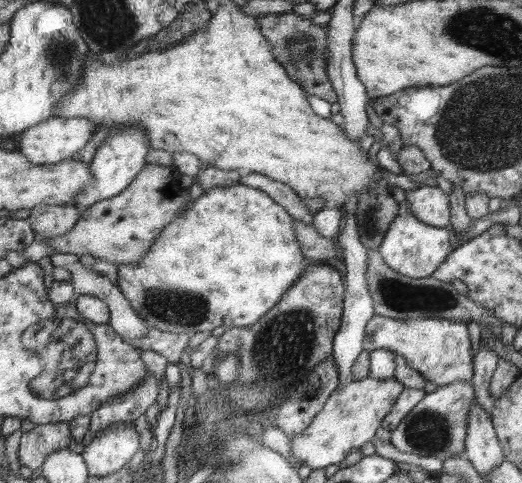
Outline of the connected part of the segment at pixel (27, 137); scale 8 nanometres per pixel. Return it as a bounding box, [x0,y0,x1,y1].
[18,116,97,165]

